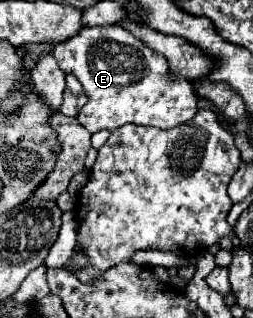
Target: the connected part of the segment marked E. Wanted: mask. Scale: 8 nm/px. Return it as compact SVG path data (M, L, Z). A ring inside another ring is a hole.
M121 25L107 27L83 27L71 39L53 47L53 57L65 73L73 73L87 95L87 103L79 111L77 119L95 133L101 129L117 129L121 125L151 125L157 129L173 129L187 123L197 113L195 95L187 79L171 83L167 79L167 63L161 55L155 55L149 47L143 47Z

